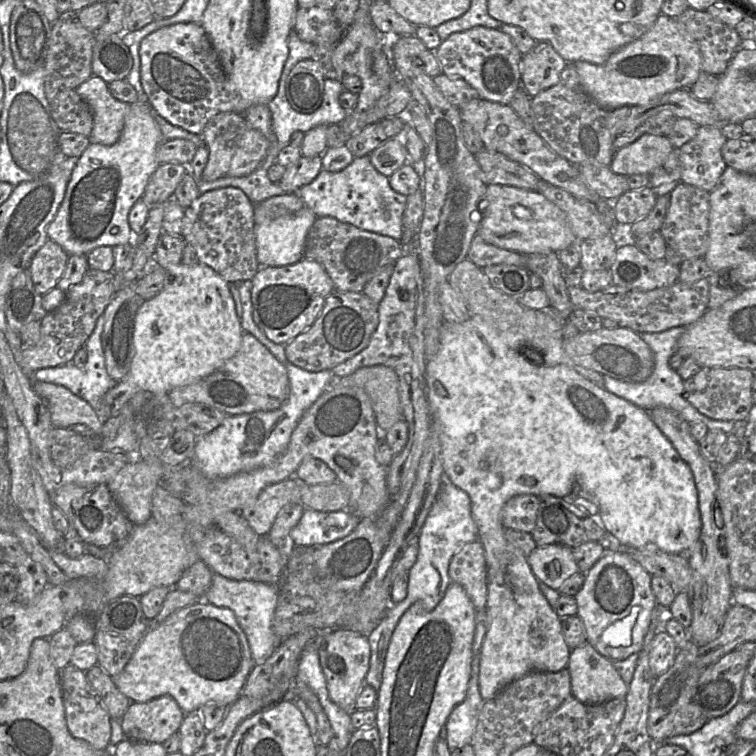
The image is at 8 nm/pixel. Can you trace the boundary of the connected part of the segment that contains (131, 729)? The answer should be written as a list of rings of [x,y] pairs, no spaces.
[[[166,694],[148,702],[131,702],[120,724],[130,740],[162,744],[179,730],[184,717],[176,700]]]

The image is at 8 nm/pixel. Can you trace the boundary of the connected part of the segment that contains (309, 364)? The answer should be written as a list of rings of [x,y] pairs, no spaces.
[[[334,291],[314,323],[285,345],[287,359],[311,372],[331,370],[368,346],[379,324],[378,306],[363,292]]]

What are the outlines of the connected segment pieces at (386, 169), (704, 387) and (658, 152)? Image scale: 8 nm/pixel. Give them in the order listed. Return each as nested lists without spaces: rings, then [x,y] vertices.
[[[392,138],[370,154],[374,168],[384,176],[390,177],[409,161],[408,152],[402,138]]]
[[[703,367],[684,380],[684,397],[701,414],[714,420],[739,421],[747,419],[753,406],[751,386],[755,372],[741,368]]]
[[[643,134],[616,150],[609,167],[614,173],[625,176],[651,174],[674,149],[668,136]]]

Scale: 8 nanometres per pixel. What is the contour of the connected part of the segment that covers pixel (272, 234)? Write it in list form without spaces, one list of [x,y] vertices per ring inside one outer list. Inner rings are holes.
[[[308,207],[300,212],[255,224],[257,260],[261,267],[279,267],[304,259],[307,233],[318,217]]]

